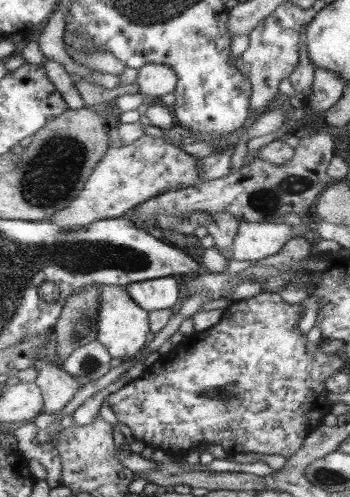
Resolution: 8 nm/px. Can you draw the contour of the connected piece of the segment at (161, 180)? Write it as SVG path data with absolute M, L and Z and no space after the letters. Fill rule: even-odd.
M143 135L128 145L121 147L109 146L103 158L95 165L93 172L87 179L86 186L81 189L77 198L67 207L54 212L47 221L61 228L75 228L93 224L98 220L114 219L125 216L135 206L155 197L159 190L169 190L171 186L179 184L196 184L198 182L199 169L195 163L195 157L180 148L177 142L169 142L161 137Z

